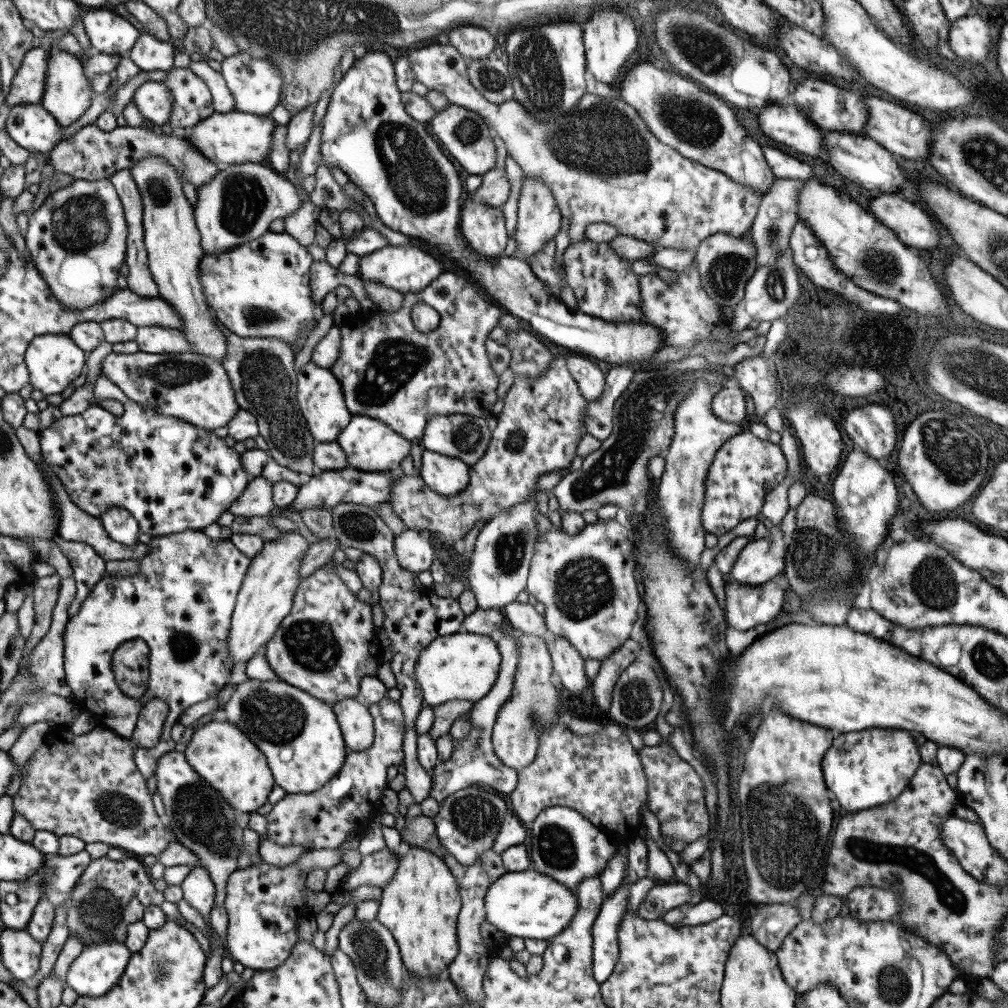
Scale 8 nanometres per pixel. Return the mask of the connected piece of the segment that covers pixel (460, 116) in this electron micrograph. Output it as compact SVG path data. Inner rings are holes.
M448 104L441 112L430 120L433 136L441 142L441 146L449 152L449 156L459 162L461 168L469 175L482 175L496 166L495 143L492 141L489 126L475 111Z

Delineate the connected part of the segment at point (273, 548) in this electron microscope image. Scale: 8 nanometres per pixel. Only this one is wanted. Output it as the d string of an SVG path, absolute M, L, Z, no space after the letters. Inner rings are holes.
M286 532L273 542L264 542L263 548L250 558L243 580L236 594L236 601L228 625L228 655L232 666L236 662L246 662L257 651L263 651L264 644L273 636L280 625L281 619L290 611L293 597L300 582L301 559L307 550L307 540L295 532Z

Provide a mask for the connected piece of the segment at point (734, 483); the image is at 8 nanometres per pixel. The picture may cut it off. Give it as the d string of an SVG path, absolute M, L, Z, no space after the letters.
M749 432L729 438L714 454L704 483L701 524L704 531L719 537L741 520L759 514L765 495L785 479L786 460L778 444L760 440Z

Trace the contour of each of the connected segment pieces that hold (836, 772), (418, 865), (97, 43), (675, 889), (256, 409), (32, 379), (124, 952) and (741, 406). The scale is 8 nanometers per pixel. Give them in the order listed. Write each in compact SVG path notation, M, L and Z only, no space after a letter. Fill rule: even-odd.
M859 730L859 732L839 734L821 758L823 780L843 810L857 812L873 808L901 794L913 776L915 768L921 764L917 752L918 746L915 746L911 736L899 730L889 730L889 732Z
M405 846L399 859L395 874L381 887L376 920L391 933L406 972L415 978L445 976L445 966L457 955L458 882L437 855L422 848Z
M102 8L85 12L82 24L92 51L111 56L128 53L140 35L126 19Z
M686 882L656 883L637 907L636 914L644 920L662 918L669 910L691 900L691 890Z
M221 327L221 331L226 343L225 354L220 365L229 377L234 392L233 398L235 398L238 409L249 412L255 418L258 435L265 441L268 456L279 466L297 473L299 483L305 484L309 481L309 478L312 478L313 462L311 462L311 458L315 441L309 434L306 422L301 416L299 408L297 408L296 371L292 366L296 352L295 346L276 338L241 338L225 327Z
M42 334L33 337L24 352L24 363L28 372L28 382L44 397L60 392L82 373L87 353L81 350L68 335Z
M115 940L85 946L69 965L65 984L78 996L100 997L117 984L131 956L124 942Z
M736 383L723 386L711 400L711 413L719 421L739 423L745 416L745 393Z

